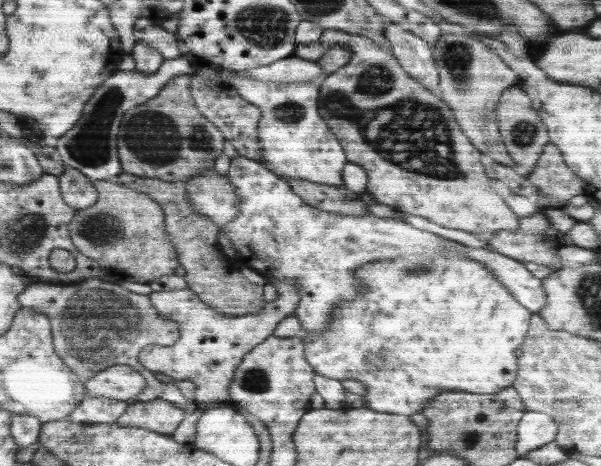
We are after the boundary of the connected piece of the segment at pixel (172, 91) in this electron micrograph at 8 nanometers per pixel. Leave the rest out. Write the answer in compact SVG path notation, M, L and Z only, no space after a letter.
M190 77L169 81L157 97L127 111L118 135L118 157L124 172L184 183L214 167L224 149L223 134L195 106Z

